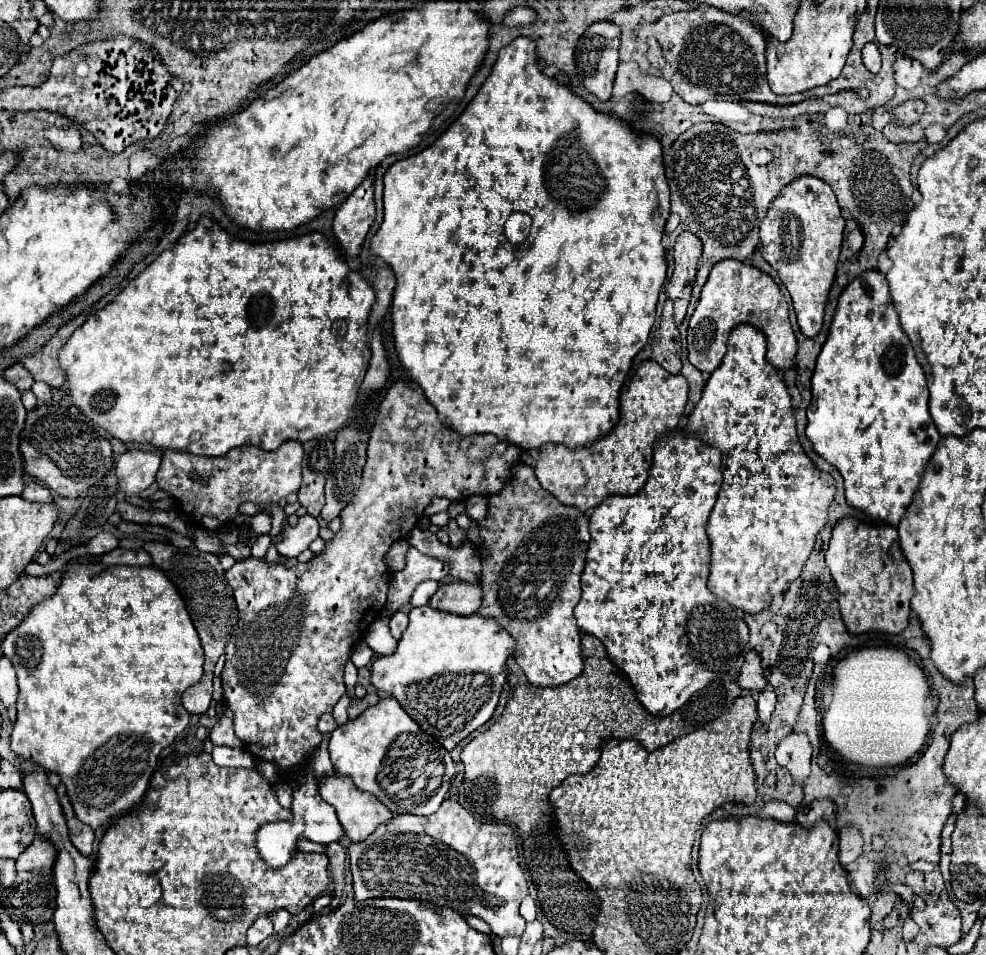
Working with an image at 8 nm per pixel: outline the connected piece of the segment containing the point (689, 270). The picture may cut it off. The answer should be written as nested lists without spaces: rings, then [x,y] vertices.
[[[682,232],[674,246],[674,272],[666,286],[666,294],[674,302],[676,324],[680,324],[686,316],[700,254],[702,254],[700,238],[696,238],[696,234],[692,232]]]

